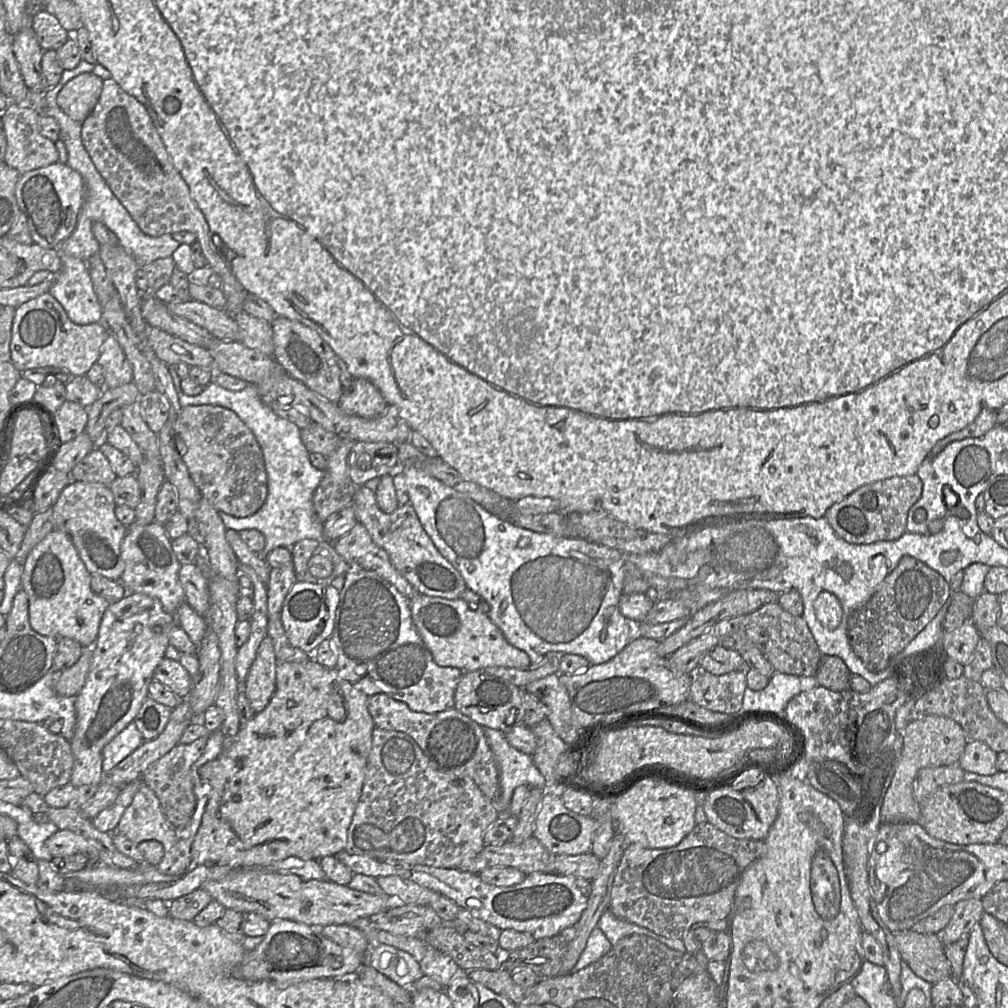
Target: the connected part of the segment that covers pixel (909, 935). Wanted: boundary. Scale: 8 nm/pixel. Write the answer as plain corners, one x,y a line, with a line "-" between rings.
914,929
894,934
901,959
921,979
934,985
953,977
940,934
922,934

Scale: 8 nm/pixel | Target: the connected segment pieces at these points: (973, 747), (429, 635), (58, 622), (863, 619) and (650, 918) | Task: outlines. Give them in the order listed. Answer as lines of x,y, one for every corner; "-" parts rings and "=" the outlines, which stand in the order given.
968,741
959,765
965,772
973,772
980,775
993,775
997,771
996,760
998,753
981,741
=
418,594
410,600
410,607
413,622
438,666
472,672
494,666
525,669
531,664
528,654
510,645
487,614
471,608
462,598
451,600
=
58,528
52,530
23,563
21,586
28,595
31,628
41,635
73,639
84,648
92,648
102,617
111,603
93,593
91,576
70,535
=
904,556
873,596
849,616
848,639
854,653
871,672
886,669
891,659
925,629
949,599
951,601
952,592
950,583
939,573
911,556
=
709,822
696,825
678,845
671,848
649,849
637,844
629,844
623,851
615,870
608,910
619,919
644,927
663,937
669,939
682,939
684,934
693,924
699,922
719,921
728,917
733,908
736,889
741,881
743,872
764,853
764,846
765,844
763,840
736,839
720,831

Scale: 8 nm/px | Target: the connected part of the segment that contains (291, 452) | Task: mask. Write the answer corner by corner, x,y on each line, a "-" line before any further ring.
169,367
169,372
178,394
181,408
189,405
206,404
228,408
235,412
247,425
247,427
254,434
260,446
267,476
266,500
256,513
245,518
237,518
222,511
217,511
217,514
222,520
225,528
236,531
255,529
261,532
265,537
265,547
262,551
256,553
269,554
272,550
278,547
291,548
297,542
305,539
327,541
323,533
324,522
321,522
318,518
313,504
313,496
324,477
324,471
318,470
312,466
309,460
309,452
301,440
300,428
297,427
296,424
276,415
262,400
258,392
257,385
249,385
249,383
246,381
226,373
215,373
213,381
210,384
204,386
203,391
199,395
188,396
182,391
181,378
174,370
174,368

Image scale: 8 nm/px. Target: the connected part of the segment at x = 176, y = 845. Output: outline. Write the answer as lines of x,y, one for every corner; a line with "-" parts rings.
221,730
211,732
208,735
203,755
191,767
196,807
188,825
177,827
172,824
163,813
159,799
154,791
143,784
136,792
131,804
124,811
116,827
115,832
125,836
135,844
139,844
146,840
156,840
160,842
164,847
164,856
156,867
163,874
179,878
191,867
192,843
201,825
211,790
209,780
201,777
199,769
210,761
216,759
221,753
223,747
224,738

